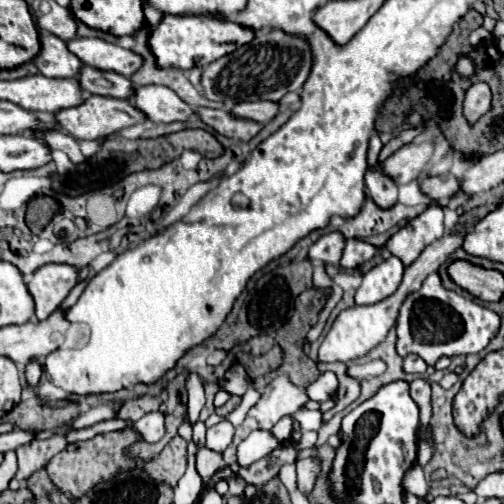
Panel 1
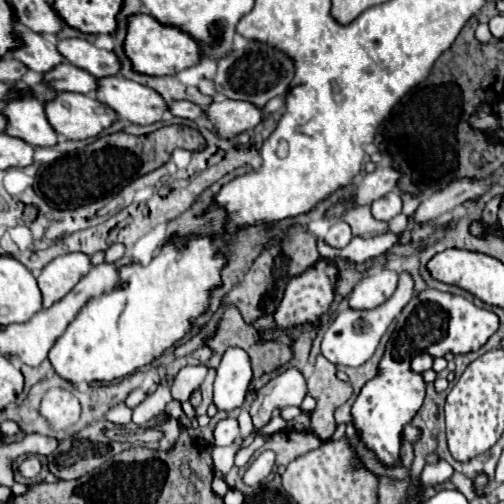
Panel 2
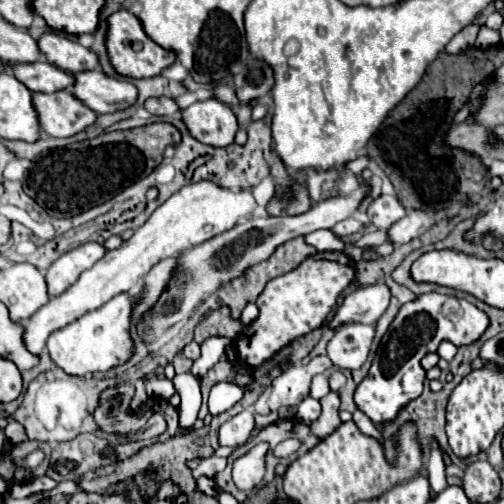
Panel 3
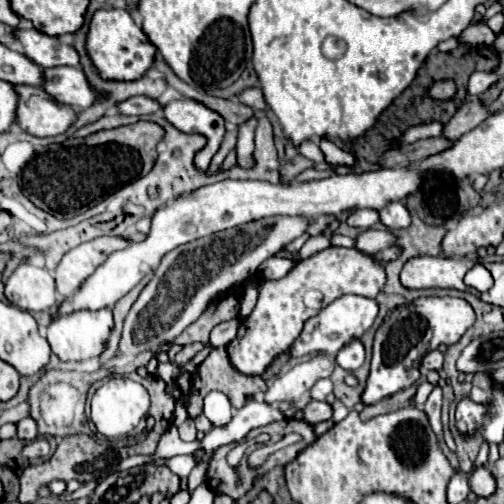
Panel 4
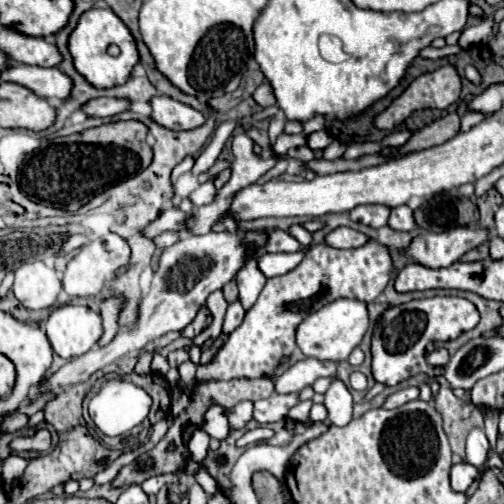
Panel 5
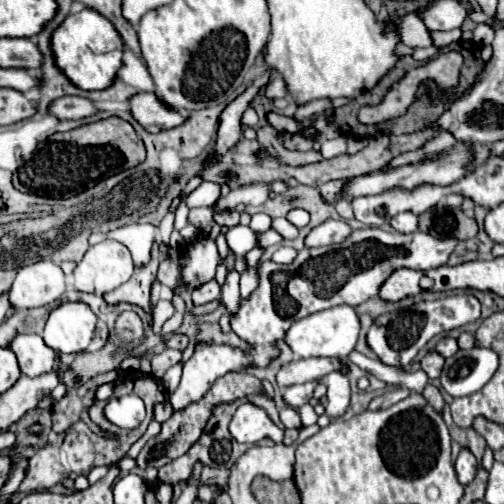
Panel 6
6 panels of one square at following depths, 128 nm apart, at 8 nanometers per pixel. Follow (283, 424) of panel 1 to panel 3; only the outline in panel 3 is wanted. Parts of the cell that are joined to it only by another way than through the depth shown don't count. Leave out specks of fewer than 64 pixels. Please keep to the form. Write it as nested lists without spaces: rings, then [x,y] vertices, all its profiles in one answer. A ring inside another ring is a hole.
[[[211,456],[210,458],[202,461],[197,468],[192,471],[195,479],[200,476],[214,477],[218,472],[221,472],[227,466],[226,457]]]

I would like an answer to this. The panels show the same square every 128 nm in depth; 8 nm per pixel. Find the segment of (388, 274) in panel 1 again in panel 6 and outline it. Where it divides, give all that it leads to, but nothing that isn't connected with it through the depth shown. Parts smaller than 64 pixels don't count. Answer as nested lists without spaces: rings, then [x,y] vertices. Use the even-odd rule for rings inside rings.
[[[336,306],[336,308],[328,308],[324,312],[306,316],[302,320],[296,320],[292,324],[292,328],[288,328],[284,342],[290,346],[290,350],[298,358],[332,356],[332,358],[344,360],[354,350],[358,332],[360,332],[360,322],[358,322],[358,314],[354,312],[354,308],[352,306]],[[332,372],[326,378],[326,386],[328,386],[326,414],[330,418],[336,418],[336,416],[344,414],[346,408],[348,408],[348,404],[350,404],[350,384],[348,384],[348,378],[344,374]]]

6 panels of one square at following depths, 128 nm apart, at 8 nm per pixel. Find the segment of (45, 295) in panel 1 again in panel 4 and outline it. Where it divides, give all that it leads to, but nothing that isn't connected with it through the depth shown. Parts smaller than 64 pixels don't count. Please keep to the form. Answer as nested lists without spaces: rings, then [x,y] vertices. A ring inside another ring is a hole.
[[[100,236],[70,250],[56,268],[56,290],[60,296],[72,296],[80,284],[116,250],[124,250],[132,244],[122,236]]]

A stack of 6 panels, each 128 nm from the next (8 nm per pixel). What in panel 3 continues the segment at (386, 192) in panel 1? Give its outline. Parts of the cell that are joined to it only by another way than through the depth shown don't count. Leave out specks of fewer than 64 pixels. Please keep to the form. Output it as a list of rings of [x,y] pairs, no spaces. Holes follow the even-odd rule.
[[[380,196],[368,208],[368,218],[376,228],[390,228],[396,220],[404,218],[406,210],[396,200],[396,196]]]

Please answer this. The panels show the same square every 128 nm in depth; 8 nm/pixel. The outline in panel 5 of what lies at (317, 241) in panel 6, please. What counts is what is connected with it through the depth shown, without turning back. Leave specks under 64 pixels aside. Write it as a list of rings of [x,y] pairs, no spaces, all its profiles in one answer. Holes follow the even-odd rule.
[[[338,226],[330,234],[326,234],[326,244],[332,248],[358,248],[358,246],[364,246],[366,242],[368,242],[368,236],[348,226]]]

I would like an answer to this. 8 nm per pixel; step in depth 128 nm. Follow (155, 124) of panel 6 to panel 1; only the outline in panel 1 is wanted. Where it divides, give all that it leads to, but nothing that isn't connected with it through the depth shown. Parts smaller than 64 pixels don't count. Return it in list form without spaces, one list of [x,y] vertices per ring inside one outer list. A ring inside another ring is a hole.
[[[244,102],[244,104],[236,104],[234,108],[230,108],[230,112],[236,118],[266,124],[276,116],[278,102]]]

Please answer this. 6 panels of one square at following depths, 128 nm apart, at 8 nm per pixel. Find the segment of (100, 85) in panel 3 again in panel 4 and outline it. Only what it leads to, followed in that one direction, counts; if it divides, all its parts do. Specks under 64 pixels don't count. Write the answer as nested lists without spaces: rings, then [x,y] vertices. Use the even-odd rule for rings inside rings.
[[[72,66],[46,68],[44,76],[48,76],[48,84],[44,84],[44,90],[60,104],[66,104],[74,110],[84,110],[94,100],[98,100],[98,94],[92,90],[80,68]]]

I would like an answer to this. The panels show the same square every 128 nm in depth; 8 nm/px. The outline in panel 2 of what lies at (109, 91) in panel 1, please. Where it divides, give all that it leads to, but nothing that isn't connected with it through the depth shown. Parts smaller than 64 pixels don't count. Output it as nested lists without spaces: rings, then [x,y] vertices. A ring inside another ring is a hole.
[[[68,62],[58,64],[56,68],[52,68],[52,72],[46,72],[42,76],[44,84],[52,84],[52,88],[56,88],[56,92],[80,92],[80,94],[92,94],[98,84],[96,78]]]

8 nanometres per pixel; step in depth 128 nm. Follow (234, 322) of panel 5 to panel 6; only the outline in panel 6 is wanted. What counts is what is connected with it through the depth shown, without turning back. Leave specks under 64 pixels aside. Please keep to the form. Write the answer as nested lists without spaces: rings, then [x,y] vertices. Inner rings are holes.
[[[234,268],[226,272],[226,282],[222,284],[222,300],[224,300],[226,308],[228,308],[228,312],[236,312],[238,304],[240,304],[238,280],[240,280],[240,274]]]

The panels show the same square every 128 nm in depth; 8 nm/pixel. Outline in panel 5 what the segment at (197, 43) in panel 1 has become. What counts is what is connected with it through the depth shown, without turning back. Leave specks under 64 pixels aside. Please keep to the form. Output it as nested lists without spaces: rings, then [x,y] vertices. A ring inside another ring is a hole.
[[[92,8],[86,10],[80,18],[76,28],[68,36],[68,50],[74,60],[74,68],[94,86],[94,88],[112,88],[120,86],[128,80],[134,64],[138,62],[138,50],[134,44],[134,38],[130,30],[124,26],[124,22],[110,10],[110,8]],[[116,44],[120,48],[118,56],[108,54],[108,46]]]

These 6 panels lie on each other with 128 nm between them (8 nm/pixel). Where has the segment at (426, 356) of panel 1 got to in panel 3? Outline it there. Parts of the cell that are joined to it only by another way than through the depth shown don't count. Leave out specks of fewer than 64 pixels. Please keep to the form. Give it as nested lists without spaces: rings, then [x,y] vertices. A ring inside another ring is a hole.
[[[436,292],[422,294],[416,300],[404,304],[400,312],[396,314],[396,318],[392,320],[374,356],[368,376],[358,384],[354,394],[356,406],[374,424],[392,420],[402,406],[406,406],[410,400],[422,394],[426,376],[424,376],[424,368],[420,366],[420,360],[430,352],[437,352],[442,340],[454,342],[456,346],[472,344],[488,328],[488,316],[482,310],[478,310],[474,304],[470,304],[468,300],[458,300],[460,314],[452,314],[452,316],[444,314],[446,300],[448,296],[442,296]]]

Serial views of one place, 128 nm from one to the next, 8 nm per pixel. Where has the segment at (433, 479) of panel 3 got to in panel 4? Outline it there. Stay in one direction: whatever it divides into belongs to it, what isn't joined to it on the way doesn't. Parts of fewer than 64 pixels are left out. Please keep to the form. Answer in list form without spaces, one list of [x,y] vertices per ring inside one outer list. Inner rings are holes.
[[[436,386],[436,388],[430,392],[430,396],[428,396],[426,404],[424,404],[424,412],[426,412],[426,414],[428,414],[428,418],[430,418],[432,430],[434,430],[434,432],[436,432],[436,436],[442,440],[440,410],[442,410],[442,388],[440,388],[440,386]]]

